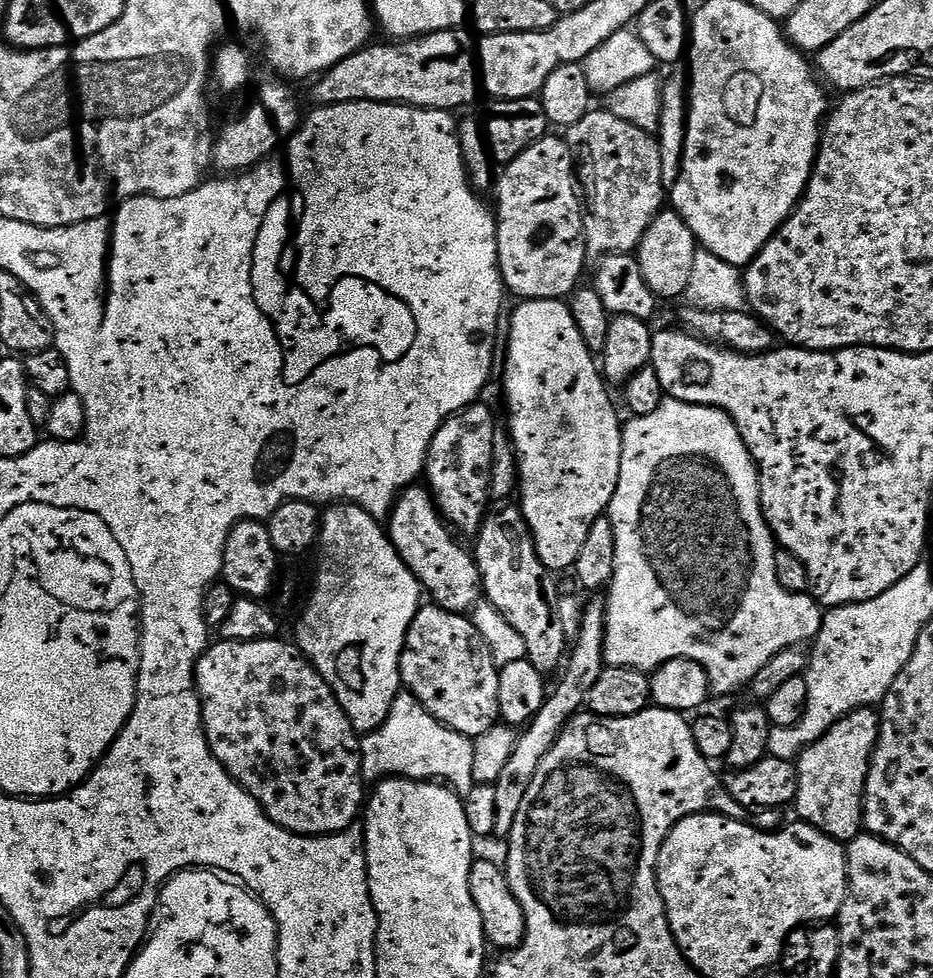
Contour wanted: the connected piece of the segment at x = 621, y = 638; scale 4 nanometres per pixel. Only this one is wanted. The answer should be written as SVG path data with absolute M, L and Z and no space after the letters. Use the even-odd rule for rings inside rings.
M671 398L665 399L664 403L658 406L658 410L654 410L654 414L646 414L645 416L632 416L631 419L623 425L622 428L622 466L618 474L618 486L614 490L614 498L608 506L606 513L609 520L614 526L614 578L606 592L606 603L608 605L608 617L606 618L606 638L604 639L604 662L609 668L637 668L640 672L651 673L653 670L662 667L666 662L677 660L678 658L686 658L698 662L706 670L708 675L708 686L713 693L716 692L720 696L728 696L731 692L736 692L740 687L751 685L754 674L758 674L758 670L762 670L762 666L766 666L766 662L770 662L770 658L774 658L774 654L778 654L787 648L795 648L797 646L807 645L809 642L815 641L816 635L820 633L820 624L824 620L824 612L821 605L812 599L811 595L805 594L795 596L786 590L782 590L782 586L778 586L778 574L774 570L774 562L778 545L772 535L772 529L764 520L764 511L760 505L760 471L756 469L756 462L748 453L748 448L744 445L744 439L740 436L738 426L728 417L728 413L723 412L720 408L707 408L701 404L687 404L681 400Z

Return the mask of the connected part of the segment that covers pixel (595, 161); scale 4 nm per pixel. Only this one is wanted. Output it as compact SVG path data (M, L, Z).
M593 110L586 114L586 118L582 118L582 122L574 122L574 126L567 129L566 139L568 147L572 150L575 167L578 169L578 184L586 201L584 245L588 251L587 259L599 262L604 257L619 252L635 253L646 230L666 204L666 180L664 184L666 156L657 137L626 122L623 118L618 118L615 114L605 110Z

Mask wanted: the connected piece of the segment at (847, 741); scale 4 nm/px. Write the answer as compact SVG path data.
M859 708L843 716L817 744L798 757L798 794L794 809L801 821L812 824L835 840L847 842L861 835L864 822L864 787L872 752L880 736L880 717L872 708Z

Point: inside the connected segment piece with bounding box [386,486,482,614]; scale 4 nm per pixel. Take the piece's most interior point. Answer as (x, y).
(424, 540)

